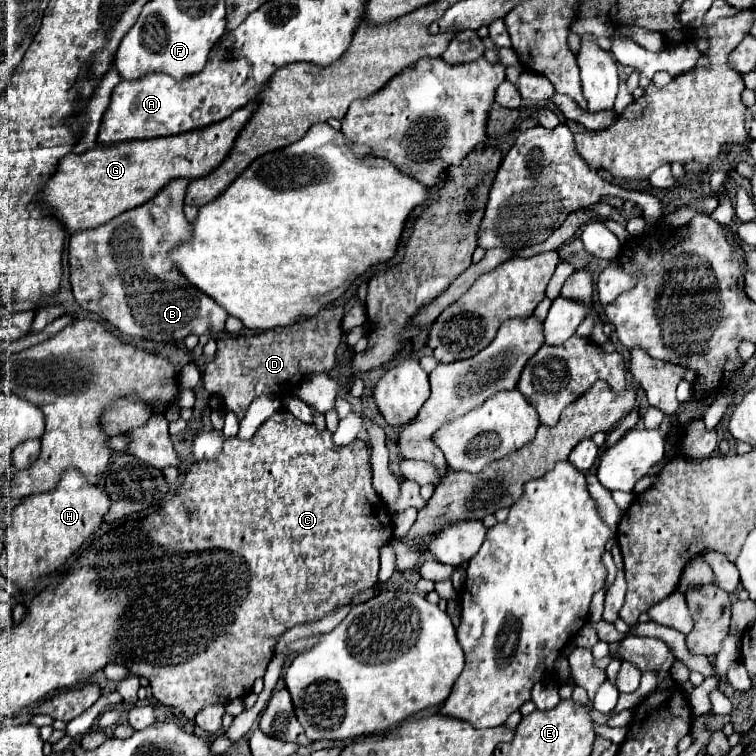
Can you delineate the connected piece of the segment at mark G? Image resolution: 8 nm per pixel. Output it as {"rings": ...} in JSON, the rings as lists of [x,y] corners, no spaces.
{"rings":[[[257,99],[249,101],[227,119],[189,133],[95,147],[83,155],[71,153],[59,163],[55,177],[47,181],[43,203],[55,209],[55,217],[69,229],[69,233],[97,229],[113,217],[151,201],[173,179],[199,179],[215,171],[215,167],[219,167],[229,155],[239,129],[247,125],[255,109]]]}

